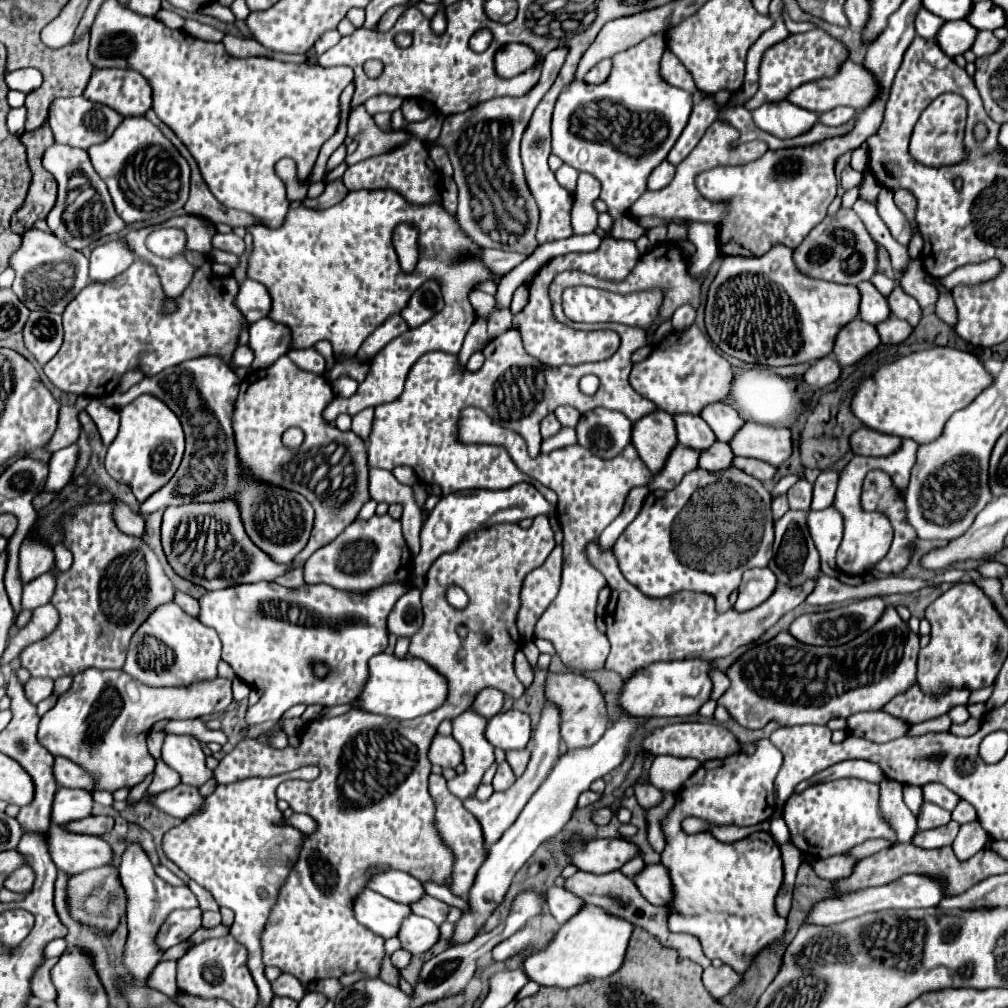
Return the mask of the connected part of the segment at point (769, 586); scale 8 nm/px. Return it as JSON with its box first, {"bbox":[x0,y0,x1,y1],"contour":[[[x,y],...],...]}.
{"bbox":[740,568,776,612],"contour":[[[752,568],[744,572],[740,584],[740,612],[752,610],[768,600],[776,588],[776,576],[768,568]]]}

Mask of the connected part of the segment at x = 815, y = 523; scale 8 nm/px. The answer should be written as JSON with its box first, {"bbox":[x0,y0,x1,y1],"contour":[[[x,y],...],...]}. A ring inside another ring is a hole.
{"bbox":[808,508,842,566],"contour":[[[826,508],[820,512],[810,510],[808,512],[808,530],[810,536],[820,552],[820,560],[822,566],[832,566],[832,562],[836,560],[836,550],[840,546],[840,538],[842,538],[842,518],[838,510]]]}

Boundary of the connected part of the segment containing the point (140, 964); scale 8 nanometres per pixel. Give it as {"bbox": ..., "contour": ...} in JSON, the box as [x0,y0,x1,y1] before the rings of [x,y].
{"bbox":[120,842,196,982],"contour":[[[130,842],[126,844],[126,850],[120,856],[120,880],[124,882],[124,888],[128,890],[128,936],[124,944],[124,956],[122,964],[124,968],[138,980],[146,982],[156,968],[156,964],[162,960],[164,950],[156,944],[156,934],[164,920],[168,918],[170,912],[178,908],[196,908],[196,896],[190,892],[188,886],[174,888],[168,882],[164,882],[160,876],[154,872],[154,864],[150,862],[148,854],[144,852],[140,842]]]}

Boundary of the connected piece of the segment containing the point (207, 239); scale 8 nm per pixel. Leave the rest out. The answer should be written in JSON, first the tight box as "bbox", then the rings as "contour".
{"bbox":[166,214,216,254],"contour":[[[186,214],[186,216],[170,218],[166,226],[176,226],[186,232],[188,250],[194,250],[200,254],[208,254],[212,250],[212,236],[216,234],[216,226],[212,222]]]}

